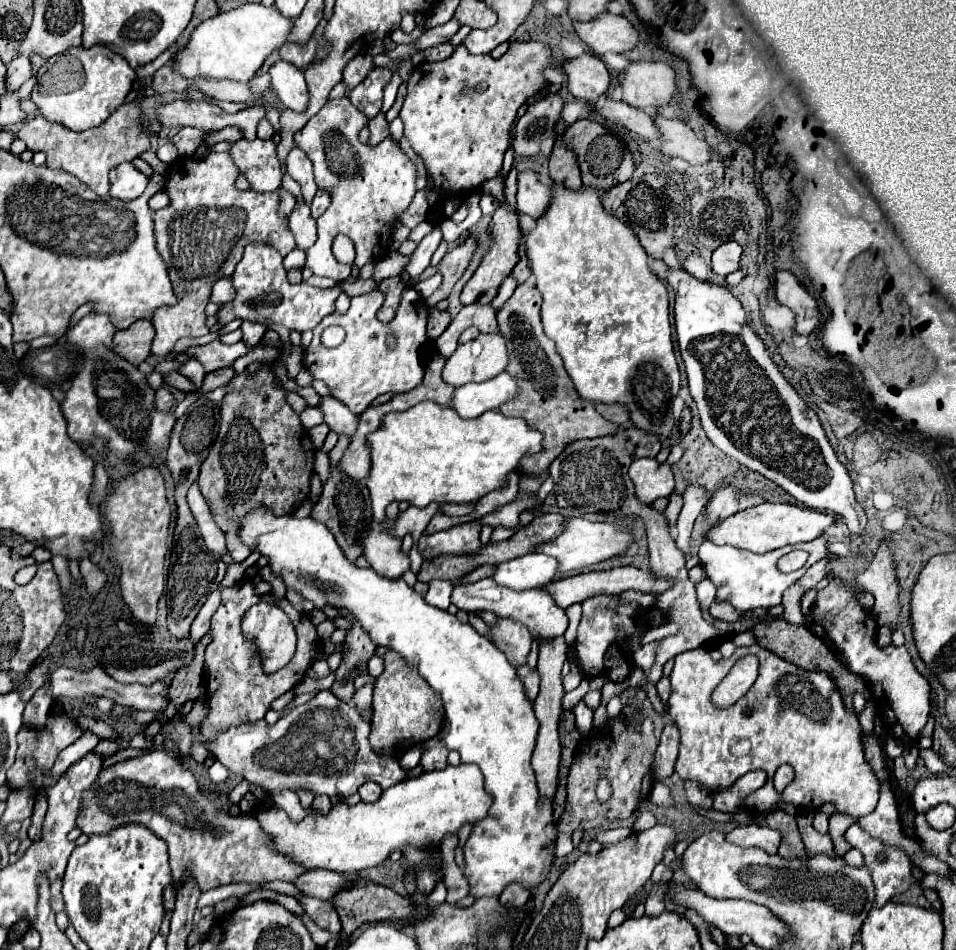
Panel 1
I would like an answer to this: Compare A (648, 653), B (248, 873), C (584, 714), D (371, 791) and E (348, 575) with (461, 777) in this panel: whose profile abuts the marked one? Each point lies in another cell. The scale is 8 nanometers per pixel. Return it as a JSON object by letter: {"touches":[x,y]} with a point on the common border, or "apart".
{"A":"apart","B":{"touches":[266,835]},"C":"apart","D":{"touches":[373,801]},"E":{"touches":[483,788]}}

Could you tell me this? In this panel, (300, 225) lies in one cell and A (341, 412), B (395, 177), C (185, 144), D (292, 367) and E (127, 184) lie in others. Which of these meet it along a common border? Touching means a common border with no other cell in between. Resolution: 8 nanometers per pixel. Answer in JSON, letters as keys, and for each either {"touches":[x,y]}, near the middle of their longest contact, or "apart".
{"A":"apart","B":{"touches":[317,235]},"C":"apart","D":"apart","E":"apart"}

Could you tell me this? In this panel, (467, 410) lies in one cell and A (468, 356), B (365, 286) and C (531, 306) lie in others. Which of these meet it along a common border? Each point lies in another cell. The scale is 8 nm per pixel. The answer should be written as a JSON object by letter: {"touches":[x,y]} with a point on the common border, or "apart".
{"A":{"touches":[479,381]},"B":"apart","C":{"touches":[515,391]}}

